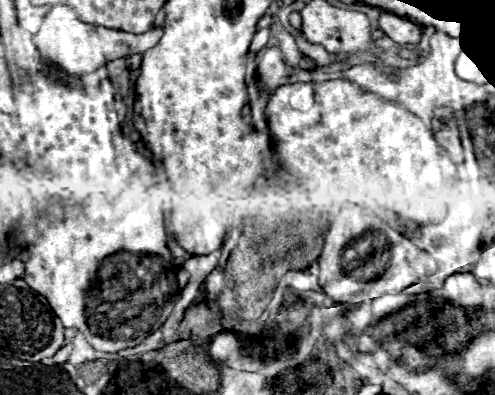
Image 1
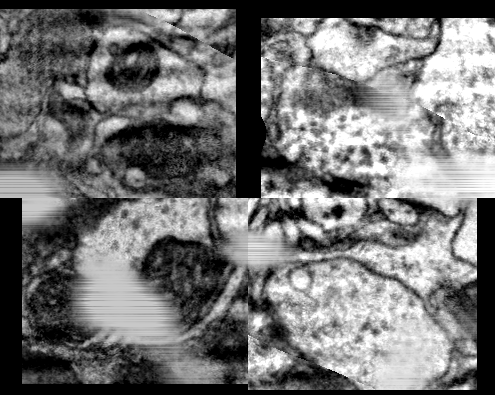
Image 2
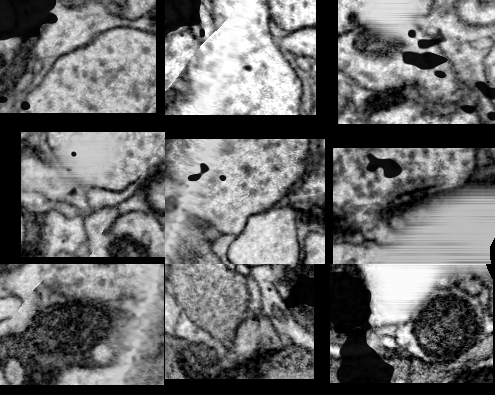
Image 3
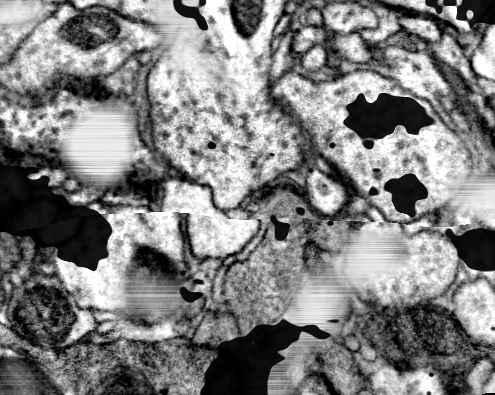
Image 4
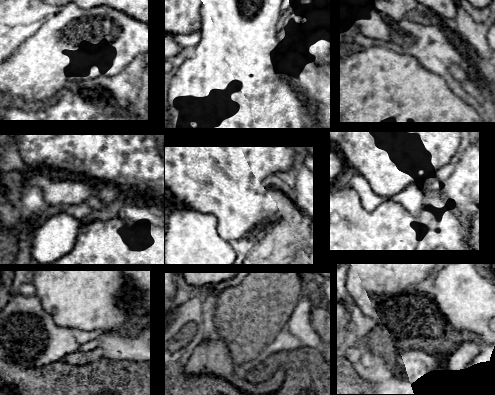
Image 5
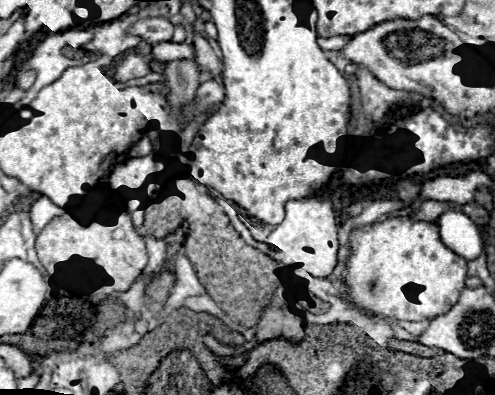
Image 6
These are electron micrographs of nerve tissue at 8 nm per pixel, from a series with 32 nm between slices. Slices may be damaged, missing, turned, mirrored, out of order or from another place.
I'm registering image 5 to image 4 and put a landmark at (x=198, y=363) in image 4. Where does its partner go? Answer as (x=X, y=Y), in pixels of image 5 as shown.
(x=192, y=388)

